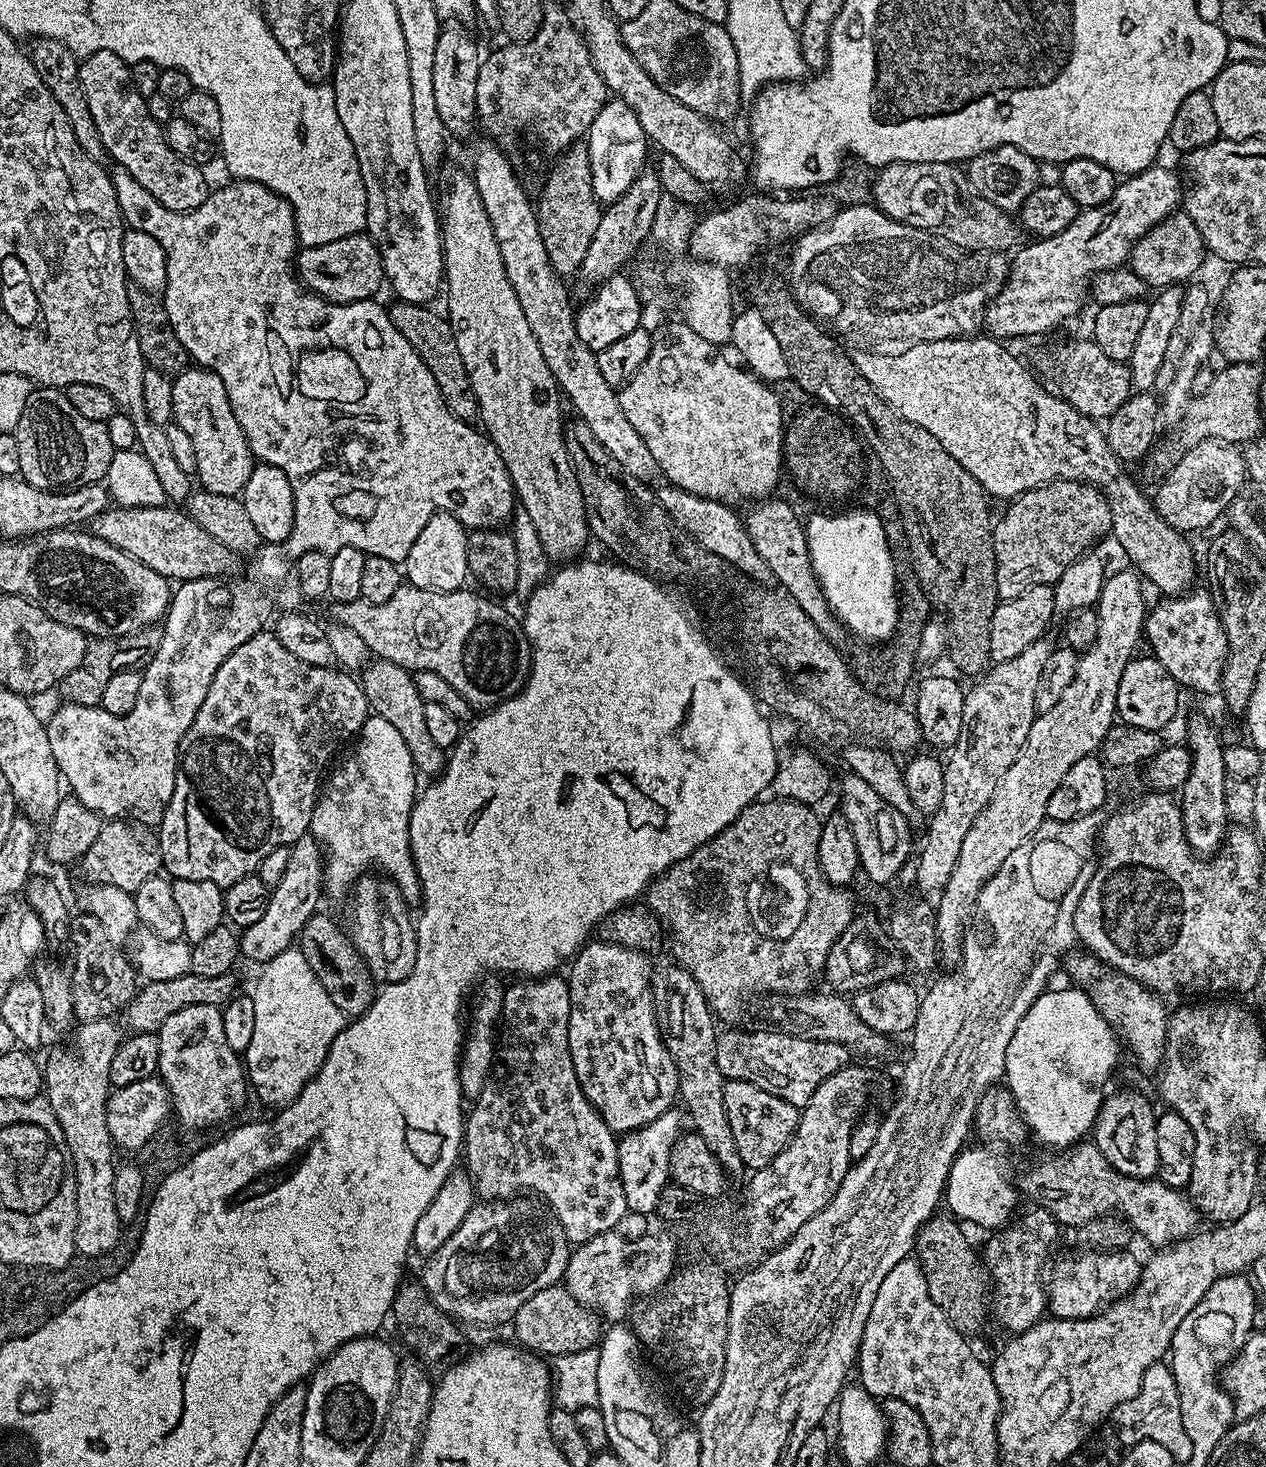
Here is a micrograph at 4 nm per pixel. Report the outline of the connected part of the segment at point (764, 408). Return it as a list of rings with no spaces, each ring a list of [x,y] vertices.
[[[685,322],[666,325],[638,374],[619,389],[622,414],[626,414],[630,426],[642,434],[646,446],[650,446],[650,454],[654,454],[669,485],[731,505],[735,505],[736,500],[755,502],[771,497],[780,472],[782,476],[786,415],[780,409],[779,398],[768,389],[771,387],[761,383],[739,363],[731,364],[720,352],[723,351],[717,345],[700,338]]]

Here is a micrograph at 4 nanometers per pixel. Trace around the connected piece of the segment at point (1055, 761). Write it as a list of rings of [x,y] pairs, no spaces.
[[[1139,571],[1116,572],[1105,579],[1100,595],[1100,603],[1095,605],[1096,616],[1099,618],[1098,634],[1094,642],[1088,648],[1083,649],[1080,661],[1076,667],[1074,678],[1066,690],[1050,706],[1050,710],[1039,713],[1034,723],[1030,726],[1030,734],[1026,734],[1026,742],[1014,758],[1014,766],[1002,774],[1002,778],[995,788],[994,794],[990,794],[990,802],[974,818],[974,826],[966,834],[962,842],[962,850],[958,853],[958,862],[954,866],[954,874],[946,882],[946,886],[939,893],[940,904],[935,905],[936,909],[936,933],[940,935],[939,955],[948,964],[952,966],[959,965],[962,960],[962,945],[964,943],[964,933],[966,931],[966,921],[970,916],[970,909],[975,905],[976,897],[984,889],[984,884],[997,870],[999,870],[1006,858],[1026,842],[1038,830],[1046,819],[1046,802],[1050,802],[1050,794],[1058,790],[1058,782],[1066,778],[1066,773],[1070,771],[1070,766],[1082,758],[1093,755],[1099,749],[1106,734],[1111,730],[1116,715],[1116,695],[1118,694],[1118,682],[1122,682],[1122,670],[1134,658],[1137,651],[1136,643],[1141,643],[1142,633],[1144,631],[1144,622],[1146,619],[1146,604],[1144,608],[1144,588],[1142,577]]]

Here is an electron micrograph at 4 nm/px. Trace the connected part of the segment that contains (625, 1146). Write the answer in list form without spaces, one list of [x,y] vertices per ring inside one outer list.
[[[673,1106],[668,1111],[663,1112],[654,1122],[650,1122],[633,1132],[623,1133],[619,1137],[616,1146],[618,1150],[618,1170],[622,1178],[622,1190],[626,1194],[626,1206],[628,1207],[629,1213],[635,1214],[637,1212],[640,1216],[651,1217],[658,1206],[658,1194],[662,1194],[662,1190],[670,1182],[668,1175],[668,1171],[670,1170],[670,1150],[675,1140],[682,1135],[682,1129],[685,1127],[683,1124],[686,1124],[685,1117],[682,1115],[682,1112],[682,1117],[680,1117],[678,1109],[680,1108]]]

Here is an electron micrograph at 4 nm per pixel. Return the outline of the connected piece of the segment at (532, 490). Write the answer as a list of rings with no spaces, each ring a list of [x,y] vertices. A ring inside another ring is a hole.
[[[467,171],[454,173],[452,181],[448,184],[448,189],[444,192],[444,204],[442,200],[442,239],[444,241],[444,280],[446,281],[446,292],[448,288],[448,312],[446,311],[446,319],[451,322],[452,329],[456,332],[458,354],[462,354],[462,362],[466,362],[466,374],[474,386],[474,398],[480,407],[479,423],[484,423],[482,425],[483,431],[486,433],[488,439],[492,441],[492,445],[498,450],[500,462],[506,466],[506,470],[512,479],[512,487],[516,493],[517,501],[521,507],[524,507],[531,521],[534,522],[534,527],[538,530],[538,536],[542,540],[542,547],[548,555],[549,561],[575,561],[583,553],[580,551],[587,544],[590,544],[590,533],[586,510],[584,509],[582,490],[578,486],[578,478],[572,468],[572,459],[568,456],[566,442],[564,441],[566,420],[560,417],[562,393],[560,387],[556,385],[554,374],[550,374],[550,366],[546,366],[546,358],[542,358],[542,350],[538,346],[538,338],[534,338],[534,330],[530,330],[530,322],[526,322],[526,314],[522,314],[522,302],[518,302],[518,294],[514,294],[514,286],[510,286],[510,278],[506,278],[506,266],[502,262],[500,243],[494,238],[494,226],[490,226],[490,218],[486,214],[486,206],[482,206],[482,198],[478,198],[476,183],[472,181],[471,175]]]

